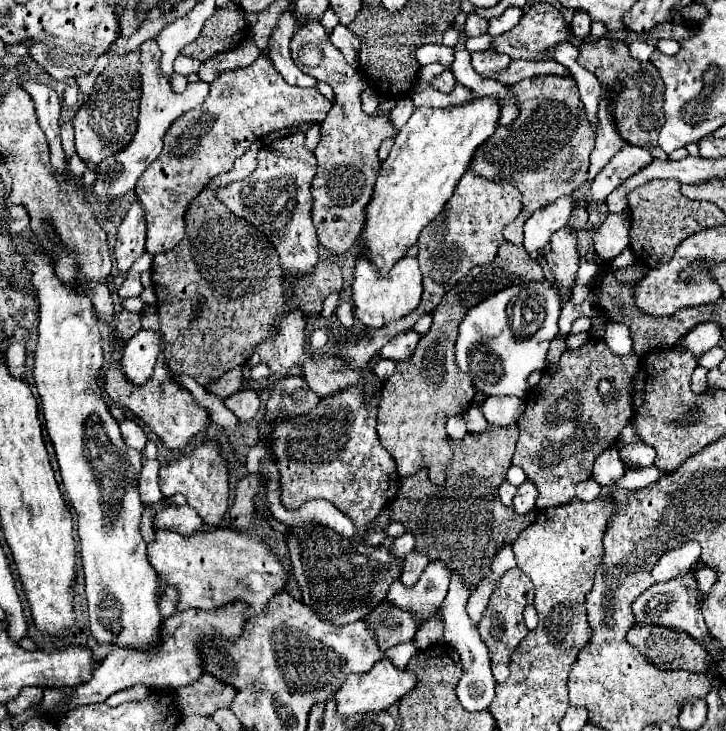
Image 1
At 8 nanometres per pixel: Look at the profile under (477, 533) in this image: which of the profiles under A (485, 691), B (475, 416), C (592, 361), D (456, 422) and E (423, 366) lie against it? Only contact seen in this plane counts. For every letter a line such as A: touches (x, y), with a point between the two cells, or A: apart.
A: touches (463, 579)
B: touches (481, 431)
C: touches (515, 443)
D: touches (458, 439)
E: touches (428, 472)

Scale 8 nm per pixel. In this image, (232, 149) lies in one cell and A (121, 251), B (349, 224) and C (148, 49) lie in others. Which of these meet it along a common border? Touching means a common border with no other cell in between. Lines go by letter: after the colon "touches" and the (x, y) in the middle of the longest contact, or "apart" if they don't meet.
A: touches (145, 222)
B: touches (327, 114)
C: touches (166, 132)

